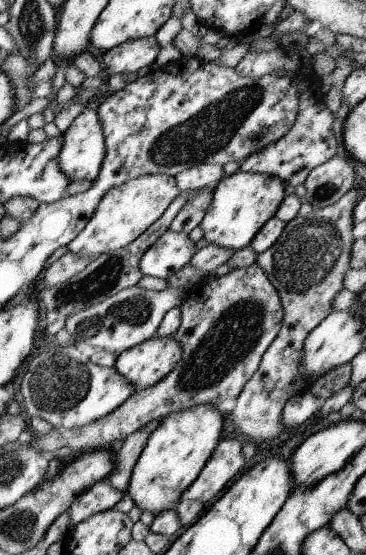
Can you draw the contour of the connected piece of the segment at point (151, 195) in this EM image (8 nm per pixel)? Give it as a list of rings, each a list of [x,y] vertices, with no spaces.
[[[161,174],[142,175],[109,188],[87,220],[86,226],[66,245],[67,250],[92,260],[102,253],[124,248],[166,210],[178,193],[180,190],[174,177]]]

